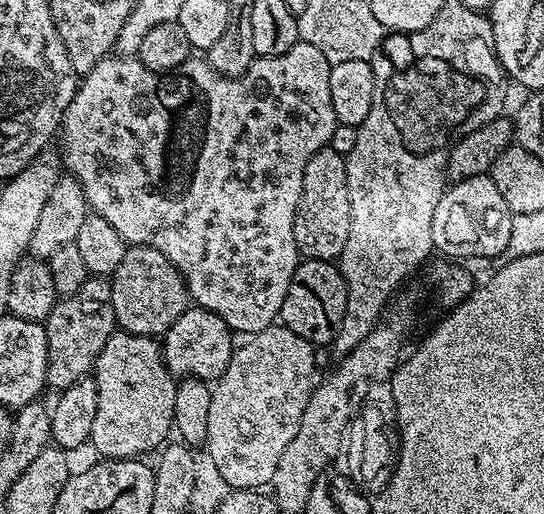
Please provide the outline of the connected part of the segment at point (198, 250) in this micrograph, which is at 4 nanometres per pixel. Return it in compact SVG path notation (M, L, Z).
M296 45L290 47L285 53L280 55L264 55L257 57L249 65L249 69L243 75L238 75L235 79L225 77L221 73L217 73L211 68L210 63L203 57L192 57L186 59L184 63L175 68L174 71L160 73L157 71L150 71L145 64L139 60L138 57L127 57L120 61L115 57L108 57L102 59L98 65L87 75L82 76L81 82L75 88L75 96L69 105L69 109L63 114L63 122L61 124L61 139L63 135L63 147L61 146L61 159L65 164L66 170L75 180L81 185L81 189L87 198L88 208L94 214L100 215L109 221L109 225L113 225L113 229L117 229L117 233L128 245L133 247L155 247L161 253L165 253L165 257L169 257L169 261L174 267L183 274L183 278L187 280L187 294L190 302L197 307L203 307L206 311L211 311L217 317L221 317L221 321L225 321L225 325L231 328L232 332L243 334L243 337L250 337L256 335L258 331L264 331L266 327L272 326L279 319L279 310L285 301L285 293L289 293L289 281L293 277L293 273L299 268L301 256L295 238L293 237L293 221L297 213L297 205L301 197L301 181L305 173L305 165L309 165L309 157L313 157L313 153L317 153L323 147L328 146L333 137L333 131L336 126L335 114L333 113L333 97L329 97L329 73L331 72L331 63L325 57L325 53L321 53L321 49L313 49L306 45Z

